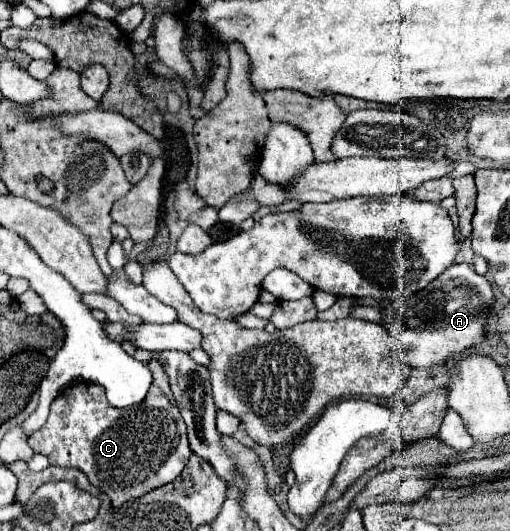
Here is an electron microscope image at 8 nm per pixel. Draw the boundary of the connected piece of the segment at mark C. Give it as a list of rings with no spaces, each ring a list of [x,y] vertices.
[[[151,360],[147,364],[151,366],[153,384],[151,384],[145,400],[139,402],[137,406],[113,408],[103,394],[103,386],[95,386],[91,382],[77,382],[77,384],[67,386],[53,400],[45,426],[41,430],[37,430],[35,434],[31,434],[27,440],[35,452],[45,454],[49,458],[51,466],[81,470],[93,486],[97,486],[103,494],[109,496],[111,508],[121,508],[129,500],[139,498],[145,492],[151,492],[153,488],[171,482],[173,478],[177,478],[181,474],[181,470],[185,468],[185,464],[191,456],[185,422],[183,422],[179,408],[173,400],[173,394],[169,390],[167,374],[157,360]]]

